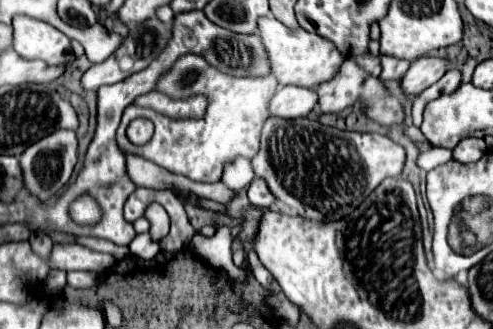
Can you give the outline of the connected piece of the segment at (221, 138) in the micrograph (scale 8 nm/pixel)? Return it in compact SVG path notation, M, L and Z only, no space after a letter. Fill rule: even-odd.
M185 55L177 61L177 67L173 67L173 71L169 71L169 75L161 77L161 83L157 85L157 89L197 89L197 93L203 93L209 97L207 113L201 119L171 119L149 107L129 105L123 113L121 125L117 129L119 149L123 153L133 153L143 159L149 159L149 161L157 163L159 167L163 167L171 173L185 175L193 181L215 183L221 179L225 161L229 161L237 155L251 159L259 151L259 133L261 133L265 119L269 117L267 105L269 105L269 99L273 97L273 91L277 89L277 81L273 79L273 75L229 77L229 75L209 67L205 63L205 59L201 59L199 55ZM189 73L197 73L197 75L191 83L185 85L183 79ZM137 117L143 117L143 119L149 119L155 123L155 135L143 147L125 143L125 127ZM171 155L181 155L181 163L185 163L185 165L173 165Z

